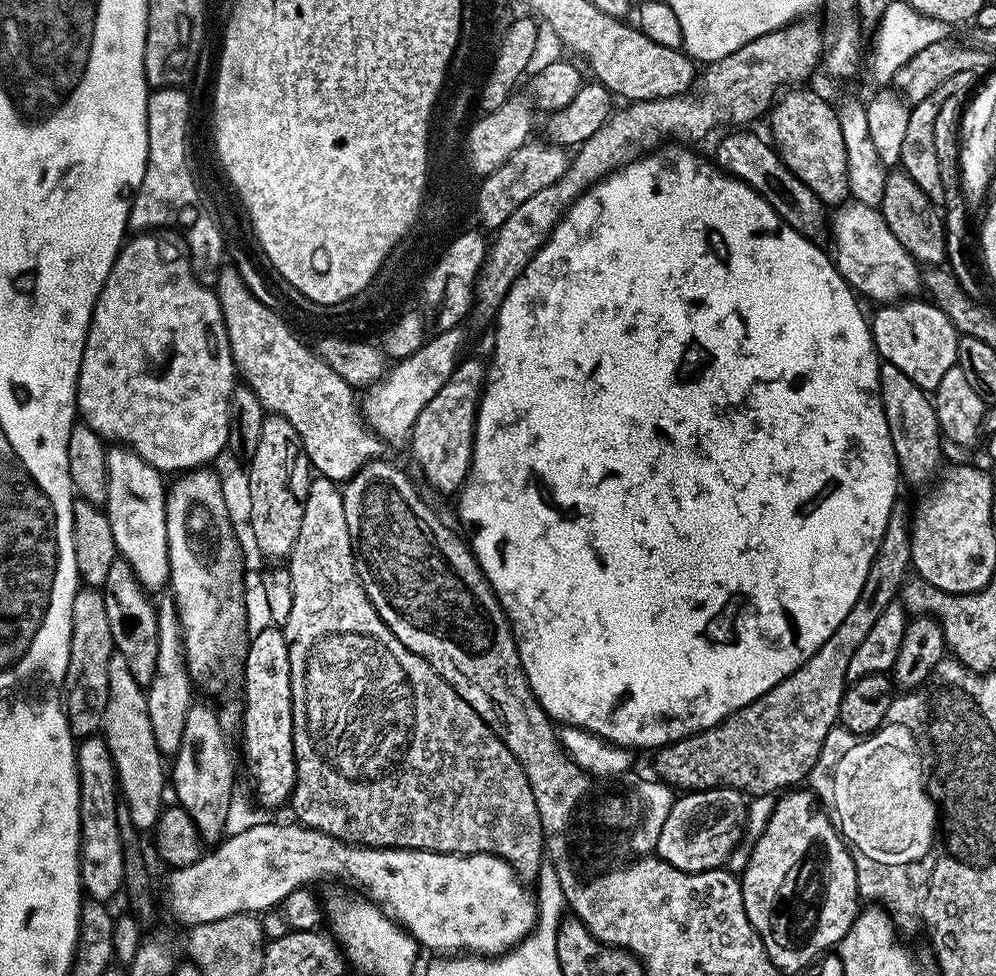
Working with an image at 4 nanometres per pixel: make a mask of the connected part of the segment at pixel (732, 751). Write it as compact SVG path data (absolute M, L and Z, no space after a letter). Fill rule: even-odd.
M898 502L892 507L886 530L882 534L882 542L878 542L878 550L874 554L874 562L870 562L870 570L866 570L862 594L858 594L858 602L850 606L850 614L842 618L842 626L838 626L838 630L834 630L834 634L826 638L824 645L804 665L794 670L794 674L790 674L782 682L778 682L778 686L771 688L765 696L747 704L745 708L727 716L721 724L716 724L705 732L695 732L693 736L664 745L655 753L655 775L673 790L705 792L707 788L739 788L752 798L780 794L803 785L800 783L811 777L814 762L818 762L825 755L822 742L826 742L826 734L830 734L830 730L837 727L842 694L849 683L846 678L846 666L850 666L850 657L858 651L858 645L874 627L874 622L882 615L882 610L886 610L886 606L890 606L899 597L900 589L909 577L912 568L911 541L910 508L907 508L904 502Z

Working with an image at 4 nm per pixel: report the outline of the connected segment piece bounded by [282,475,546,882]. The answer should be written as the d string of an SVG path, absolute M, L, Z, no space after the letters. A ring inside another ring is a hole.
M317 475L308 486L308 497L302 514L302 526L298 530L296 545L286 564L294 586L294 606L290 606L290 618L282 626L290 654L290 686L293 692L312 692L312 700L293 701L293 750L296 755L296 784L293 786L290 807L297 821L303 827L317 828L336 840L365 848L418 848L422 851L452 853L454 855L476 855L484 852L504 859L524 882L531 882L546 864L546 837L544 827L530 790L530 782L514 754L492 732L491 726L459 696L447 682L440 677L418 654L406 650L402 642L393 638L392 629L382 622L378 610L370 602L356 569L356 555L352 549L350 530L346 526L346 506L341 485L325 476ZM309 650L344 650L344 652L372 652L366 660L356 660L368 666L370 686L360 686L358 666L340 666L350 670L336 670L334 666L302 666L301 657ZM301 672L338 672L338 674L301 674ZM312 678L312 690L301 689L301 679Z

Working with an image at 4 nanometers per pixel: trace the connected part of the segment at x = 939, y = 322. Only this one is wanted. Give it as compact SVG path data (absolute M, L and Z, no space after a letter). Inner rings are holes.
M904 298L875 310L877 312L870 316L872 342L883 363L898 366L906 378L925 390L934 390L938 382L942 382L946 370L957 367L958 333L937 304L924 298Z

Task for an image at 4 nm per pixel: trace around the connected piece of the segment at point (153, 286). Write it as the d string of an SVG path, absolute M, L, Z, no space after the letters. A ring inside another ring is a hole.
M148 230L125 239L120 253L116 255L114 266L106 278L104 288L98 294L96 305L92 311L92 321L88 327L88 337L84 343L84 353L80 363L80 373L76 379L76 411L79 419L90 426L105 441L131 448L150 466L154 466L161 474L183 474L189 470L200 470L211 465L216 457L228 448L228 399L238 373L232 363L232 351L226 334L226 326L222 318L222 306L218 306L215 291L209 285L200 284L192 273L192 261L183 239L176 240L172 234L161 234L156 230Z

